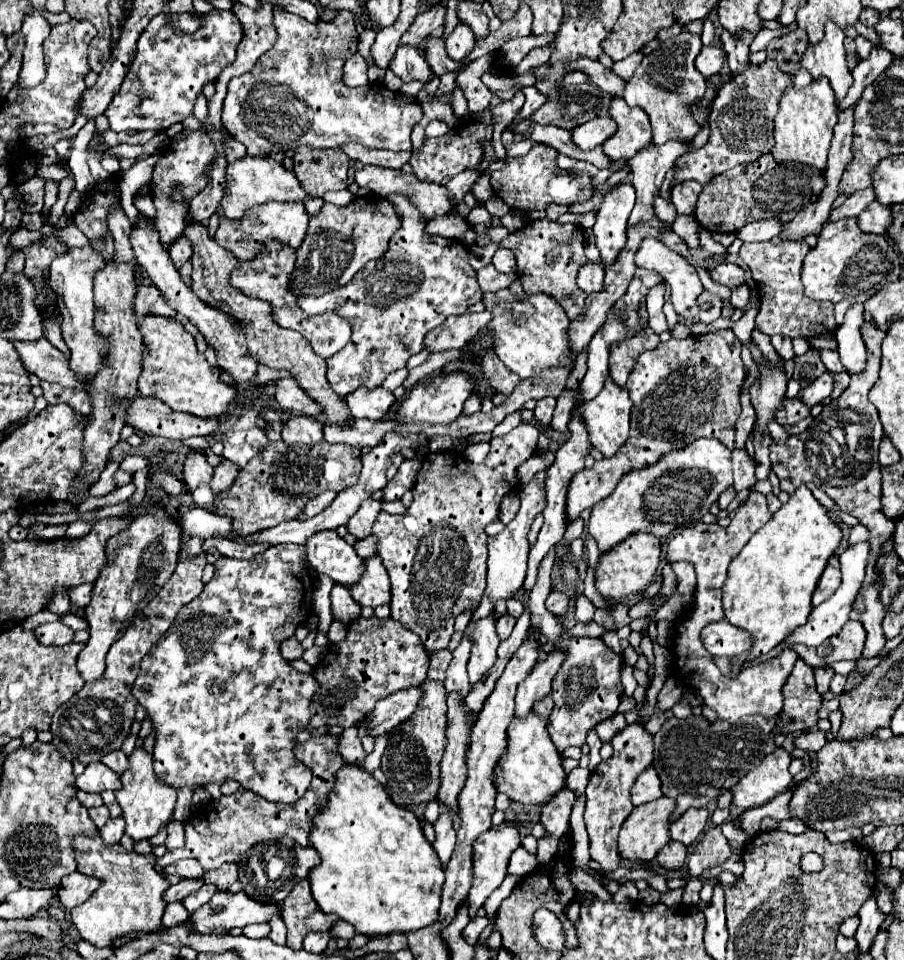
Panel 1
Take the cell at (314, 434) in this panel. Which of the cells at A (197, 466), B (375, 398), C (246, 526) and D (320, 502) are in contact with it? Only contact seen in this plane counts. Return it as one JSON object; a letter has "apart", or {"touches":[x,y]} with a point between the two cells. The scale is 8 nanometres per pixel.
{"A":"apart","B":"apart","C":{"touches":[295,445]},"D":"apart"}

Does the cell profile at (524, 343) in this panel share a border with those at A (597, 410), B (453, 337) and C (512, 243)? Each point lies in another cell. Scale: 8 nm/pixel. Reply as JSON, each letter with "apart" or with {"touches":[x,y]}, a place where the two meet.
{"A":"apart","B":{"touches":[491,318]},"C":{"touches":[555,300]}}

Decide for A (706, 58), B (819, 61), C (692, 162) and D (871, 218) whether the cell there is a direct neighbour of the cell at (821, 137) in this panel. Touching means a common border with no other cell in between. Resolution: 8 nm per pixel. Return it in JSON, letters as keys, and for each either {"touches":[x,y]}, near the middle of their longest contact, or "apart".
{"A":"apart","B":{"touches":[831,88]},"C":{"touches":[775,117]},"D":"apart"}

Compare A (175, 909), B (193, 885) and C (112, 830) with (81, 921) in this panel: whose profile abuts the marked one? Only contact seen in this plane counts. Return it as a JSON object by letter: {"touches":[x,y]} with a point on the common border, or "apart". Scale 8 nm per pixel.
{"A":{"touches":[163,913]},"B":{"touches":[164,894]},"C":{"touches":[105,843]}}

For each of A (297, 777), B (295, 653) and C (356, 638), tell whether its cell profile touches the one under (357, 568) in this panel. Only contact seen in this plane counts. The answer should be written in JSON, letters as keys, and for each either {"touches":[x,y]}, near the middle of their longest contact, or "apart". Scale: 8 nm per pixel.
{"A":{"touches":[306,551]},"B":"apart","C":"apart"}

